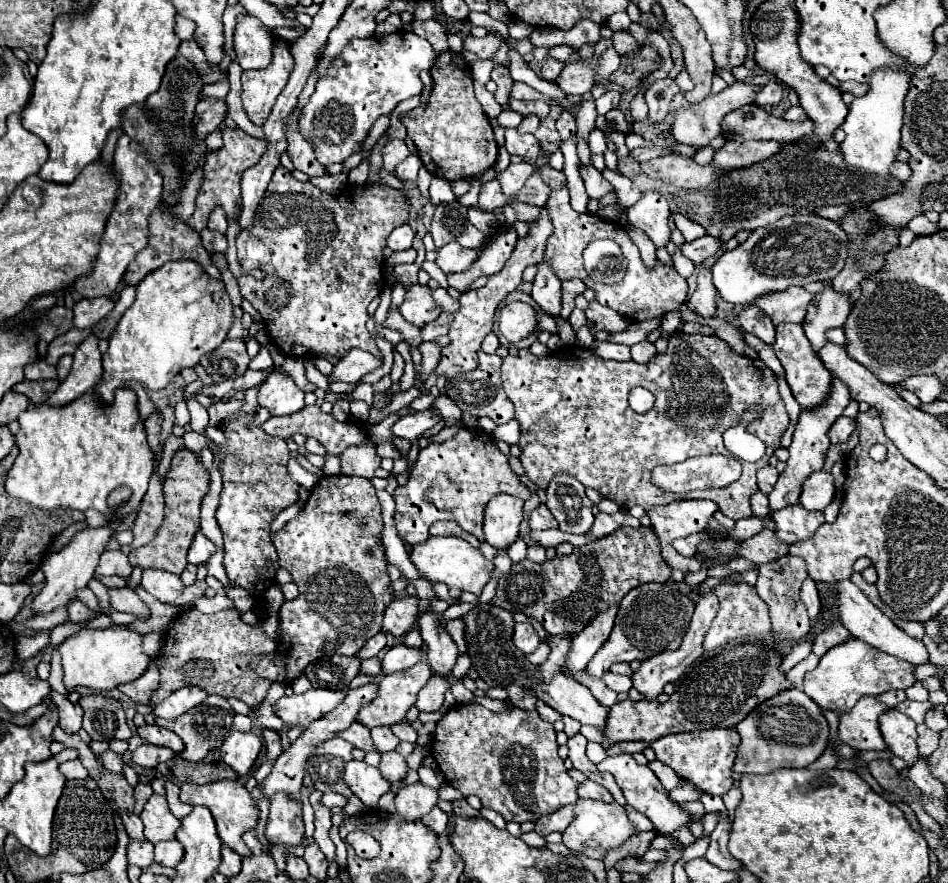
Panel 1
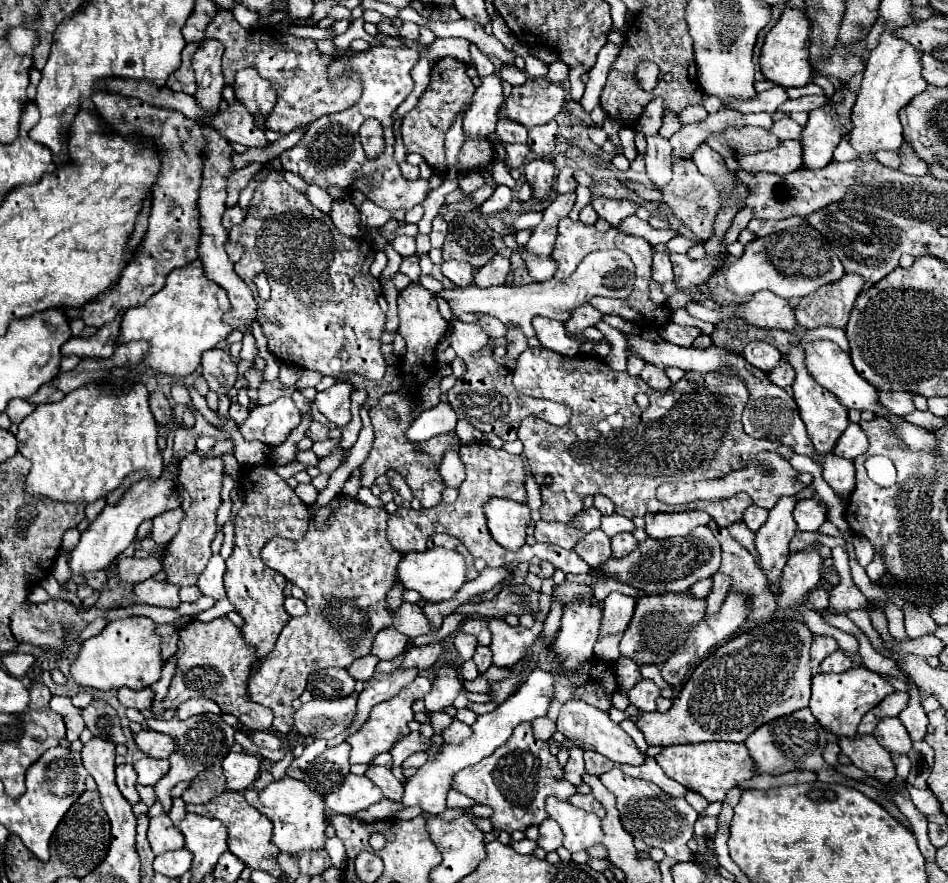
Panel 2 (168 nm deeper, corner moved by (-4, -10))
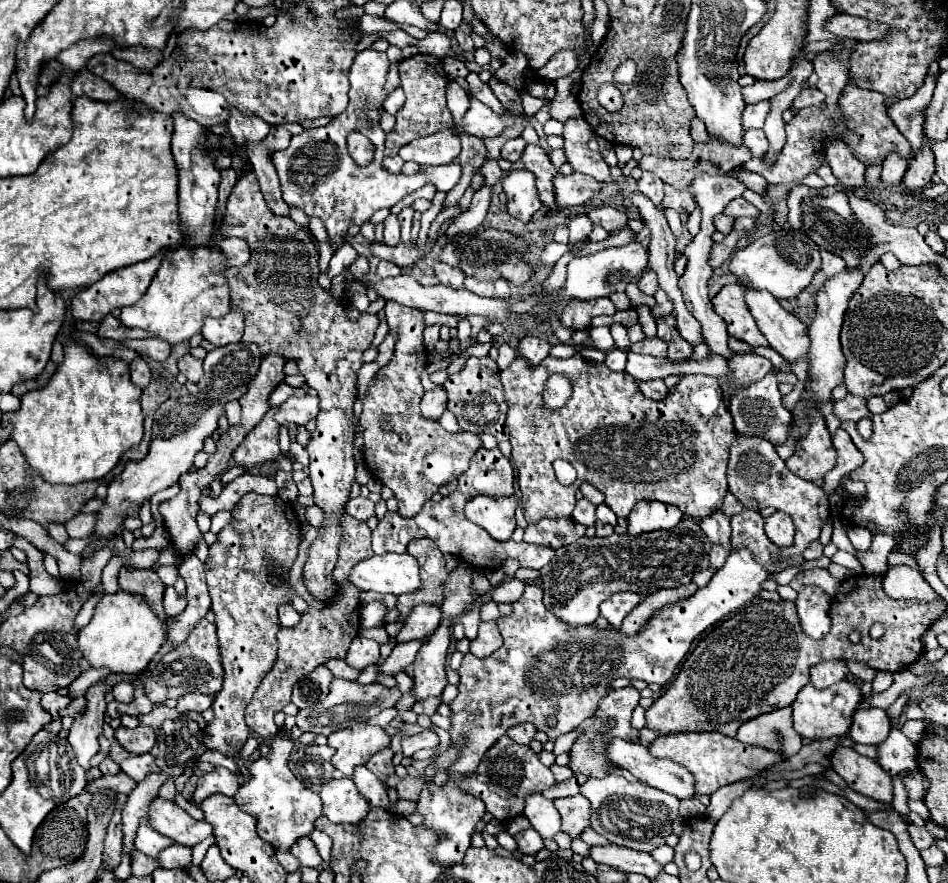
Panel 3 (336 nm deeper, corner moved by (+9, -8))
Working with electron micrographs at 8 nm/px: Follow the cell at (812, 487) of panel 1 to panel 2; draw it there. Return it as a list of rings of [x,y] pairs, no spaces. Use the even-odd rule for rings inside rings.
[[[814,497],[802,499],[796,503],[794,519],[800,531],[816,531],[826,521],[826,507]]]

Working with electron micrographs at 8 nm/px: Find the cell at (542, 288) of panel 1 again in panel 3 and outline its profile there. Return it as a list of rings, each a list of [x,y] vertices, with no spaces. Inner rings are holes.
[[[525,335],[521,341],[519,341],[519,347],[517,347],[517,353],[527,361],[527,365],[535,367],[539,365],[551,351],[551,345],[545,341],[545,339],[539,339],[535,335]]]

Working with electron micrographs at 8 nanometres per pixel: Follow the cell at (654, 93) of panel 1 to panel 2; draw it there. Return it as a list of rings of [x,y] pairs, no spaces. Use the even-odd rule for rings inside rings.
[[[660,133],[646,137],[646,173],[652,183],[662,189],[672,177],[672,147]]]

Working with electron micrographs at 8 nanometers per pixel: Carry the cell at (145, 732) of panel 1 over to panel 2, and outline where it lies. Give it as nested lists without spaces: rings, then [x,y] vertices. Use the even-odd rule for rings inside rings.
[[[140,731],[134,735],[136,745],[142,749],[144,755],[148,757],[156,757],[156,759],[168,759],[174,753],[174,741],[164,735],[164,733],[156,733],[156,731]]]

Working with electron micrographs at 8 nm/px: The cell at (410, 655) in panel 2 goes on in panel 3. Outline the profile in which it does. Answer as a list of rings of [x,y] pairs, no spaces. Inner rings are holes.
[[[415,605],[411,609],[409,617],[403,621],[403,627],[397,635],[397,643],[419,639],[423,641],[427,635],[431,635],[441,621],[441,609],[439,605]]]

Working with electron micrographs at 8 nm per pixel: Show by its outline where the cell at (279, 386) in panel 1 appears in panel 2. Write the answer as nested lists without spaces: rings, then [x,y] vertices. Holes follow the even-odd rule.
[[[280,397],[268,405],[256,405],[250,417],[240,425],[244,439],[258,439],[262,443],[280,445],[288,433],[302,421],[302,411],[290,397]]]

